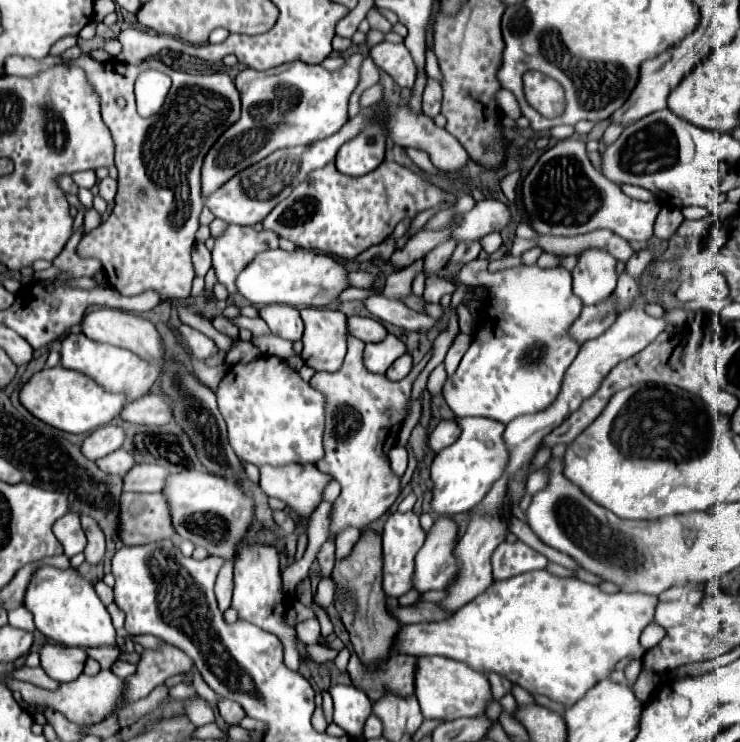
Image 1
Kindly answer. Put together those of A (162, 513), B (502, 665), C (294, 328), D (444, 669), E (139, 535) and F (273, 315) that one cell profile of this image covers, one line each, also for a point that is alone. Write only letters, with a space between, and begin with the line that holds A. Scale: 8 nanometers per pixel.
A E
B
C F
D

